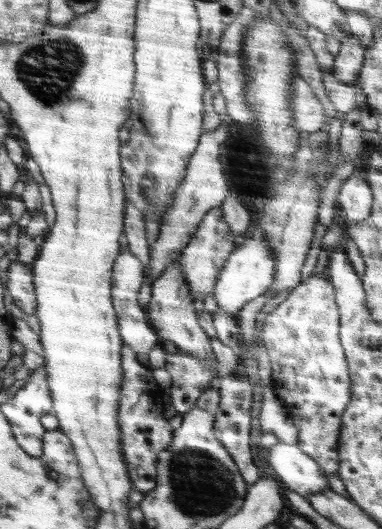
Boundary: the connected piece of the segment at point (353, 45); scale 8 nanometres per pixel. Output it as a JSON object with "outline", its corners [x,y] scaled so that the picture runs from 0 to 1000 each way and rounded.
{"outline":[[[914,66],[898,76],[890,96],[874,112],[869,142],[893,155],[919,155],[935,149],[958,108],[953,87],[927,66]]]}

